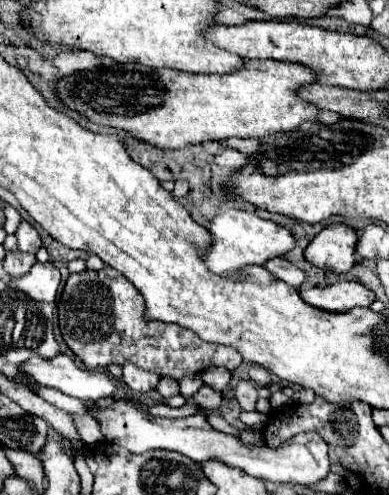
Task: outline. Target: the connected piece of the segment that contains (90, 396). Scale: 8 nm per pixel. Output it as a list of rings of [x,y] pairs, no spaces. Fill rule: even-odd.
[[[57,354],[49,360],[33,356],[19,368],[23,368],[23,372],[27,372],[27,376],[31,376],[35,382],[85,402],[97,402],[113,396],[111,376],[99,370],[83,370],[83,366],[77,366],[65,354]]]

